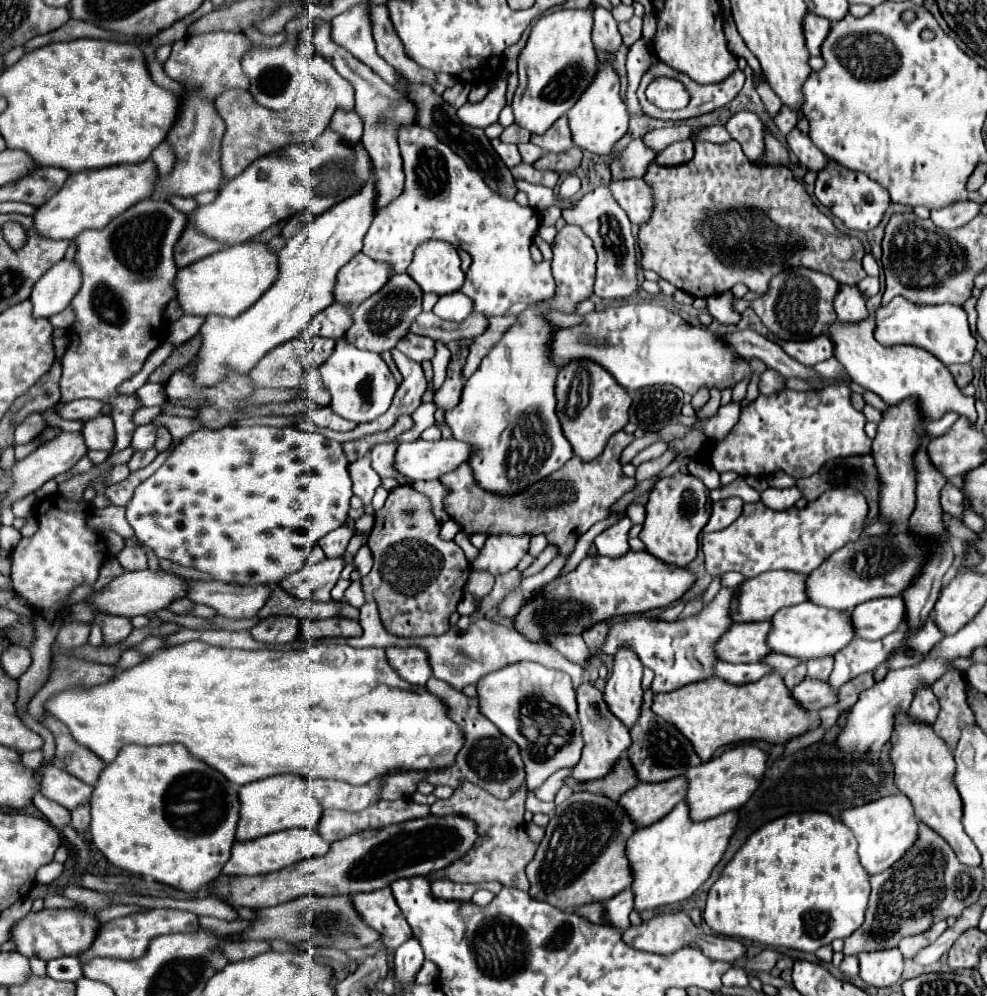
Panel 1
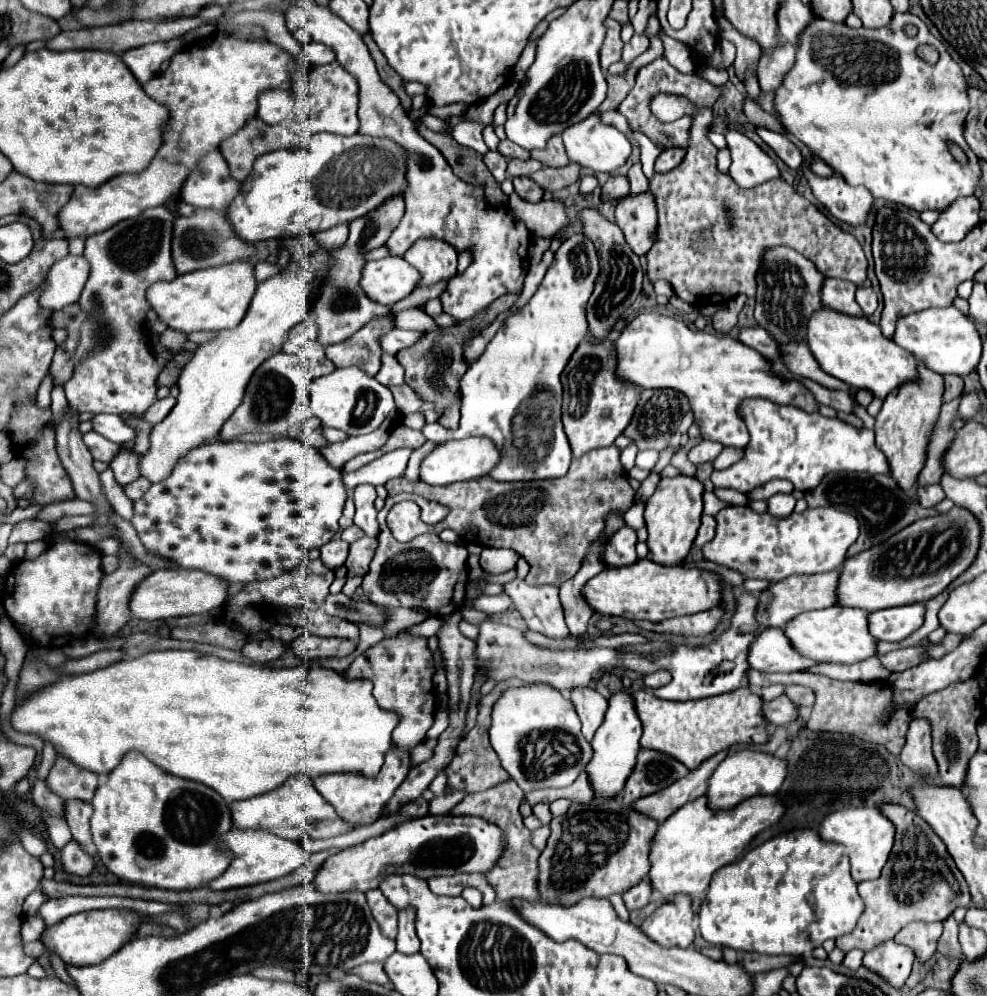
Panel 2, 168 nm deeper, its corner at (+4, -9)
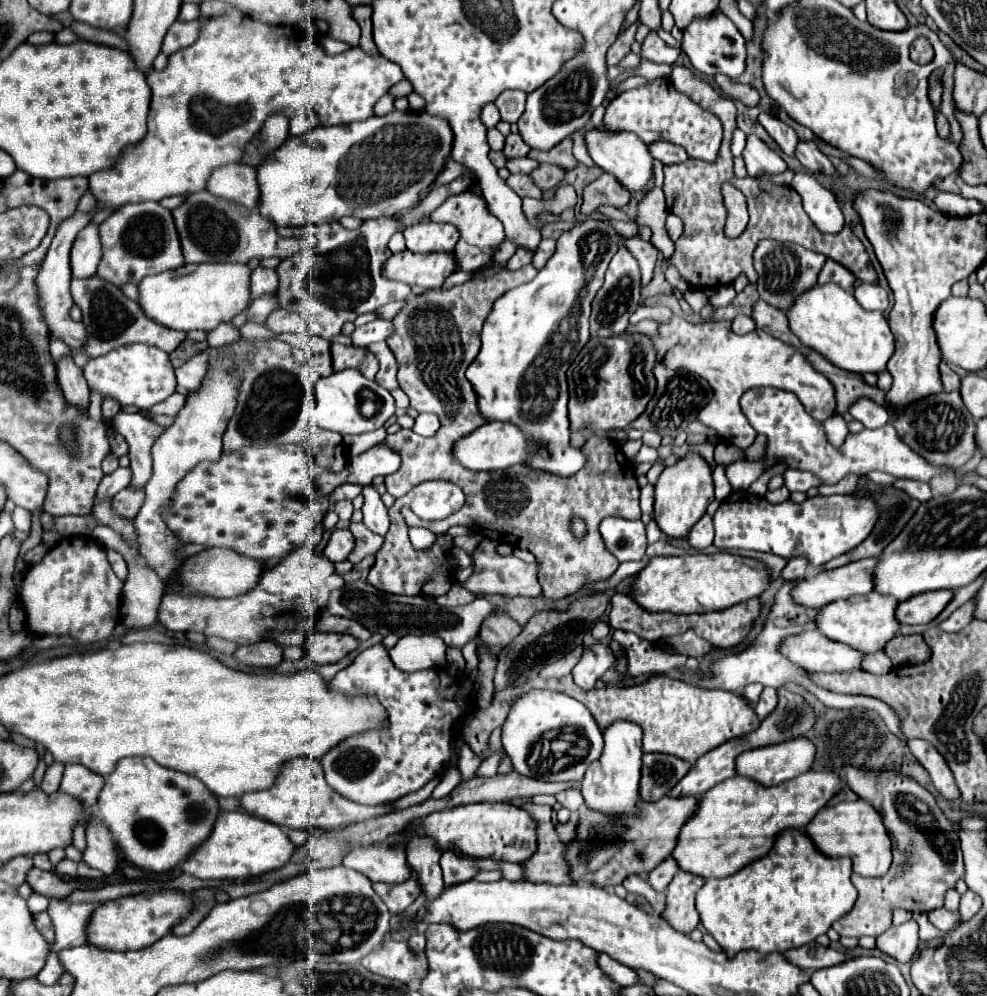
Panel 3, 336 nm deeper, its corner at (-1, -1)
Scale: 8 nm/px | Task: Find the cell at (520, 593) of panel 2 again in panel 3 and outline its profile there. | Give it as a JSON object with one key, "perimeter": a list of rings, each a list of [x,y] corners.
{"perimeter":[[[484,538],[474,550],[474,574],[464,582],[464,588],[472,594],[502,594],[502,596],[540,596],[542,588],[536,578],[536,564],[526,564],[516,556],[500,556],[496,542]]]}

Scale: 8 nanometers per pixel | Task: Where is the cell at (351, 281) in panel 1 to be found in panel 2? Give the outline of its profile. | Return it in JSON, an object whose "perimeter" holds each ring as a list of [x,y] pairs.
{"perimeter":[[[389,256],[383,260],[367,262],[363,270],[363,290],[379,304],[393,306],[401,298],[409,296],[421,280],[421,274],[411,268],[403,258]]]}

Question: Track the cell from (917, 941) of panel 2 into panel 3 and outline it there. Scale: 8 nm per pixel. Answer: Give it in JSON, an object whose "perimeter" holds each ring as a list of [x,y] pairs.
{"perimeter":[[[940,908],[940,910],[928,912],[928,920],[930,920],[938,930],[950,930],[950,928],[958,922],[958,914],[956,914],[956,912],[948,912],[946,908]]]}

